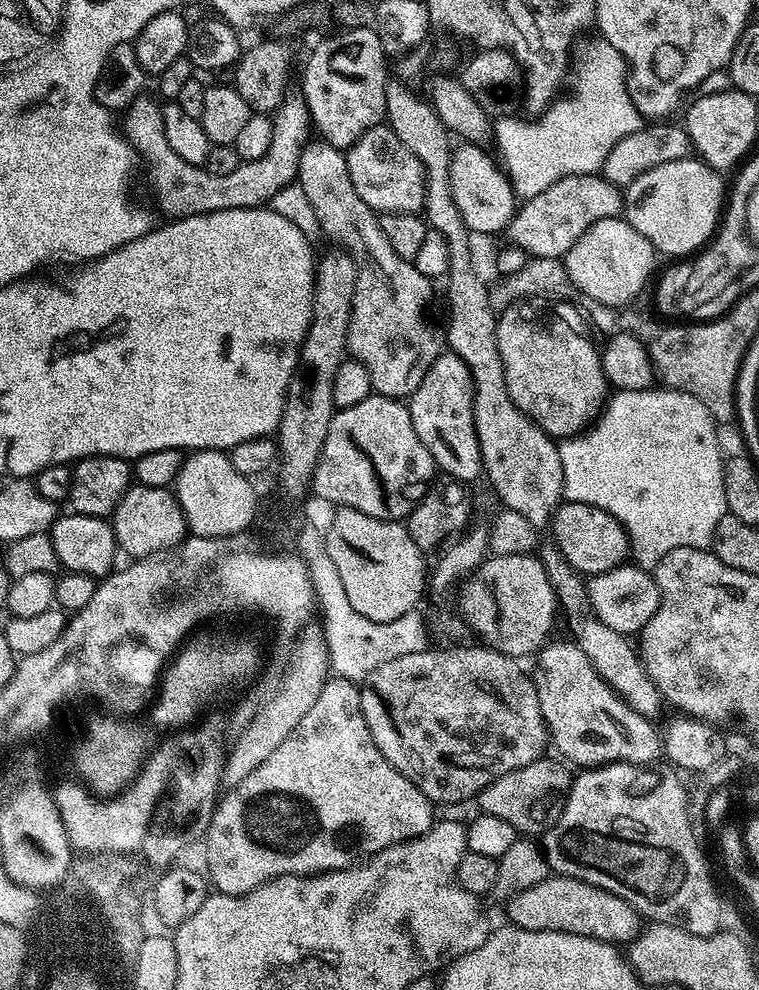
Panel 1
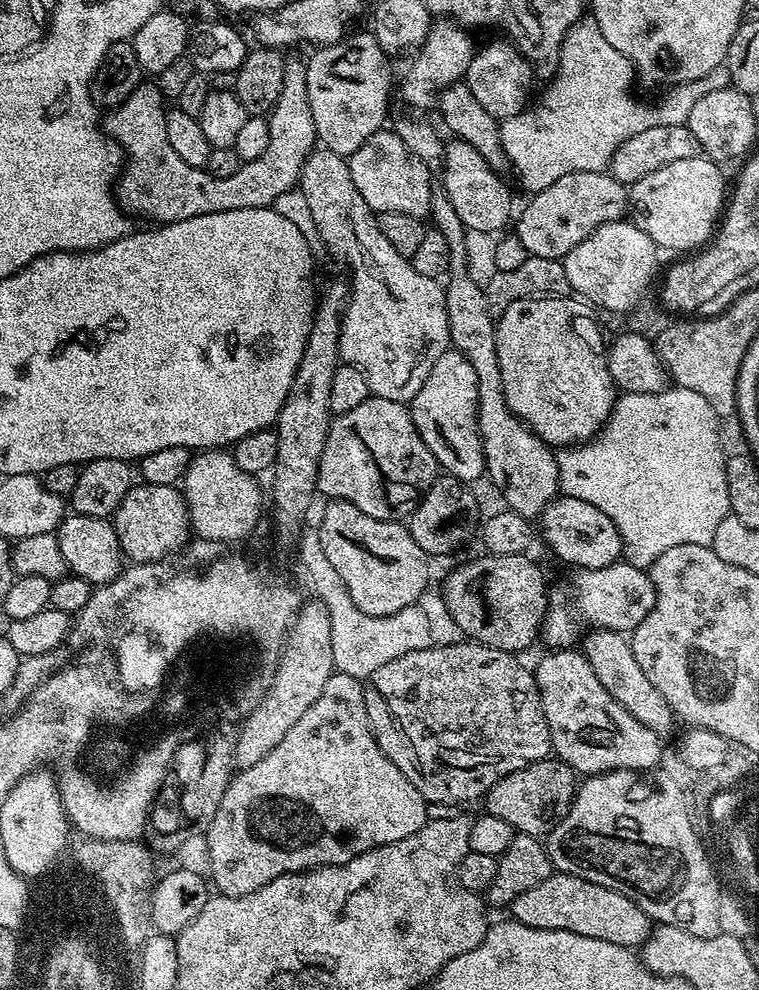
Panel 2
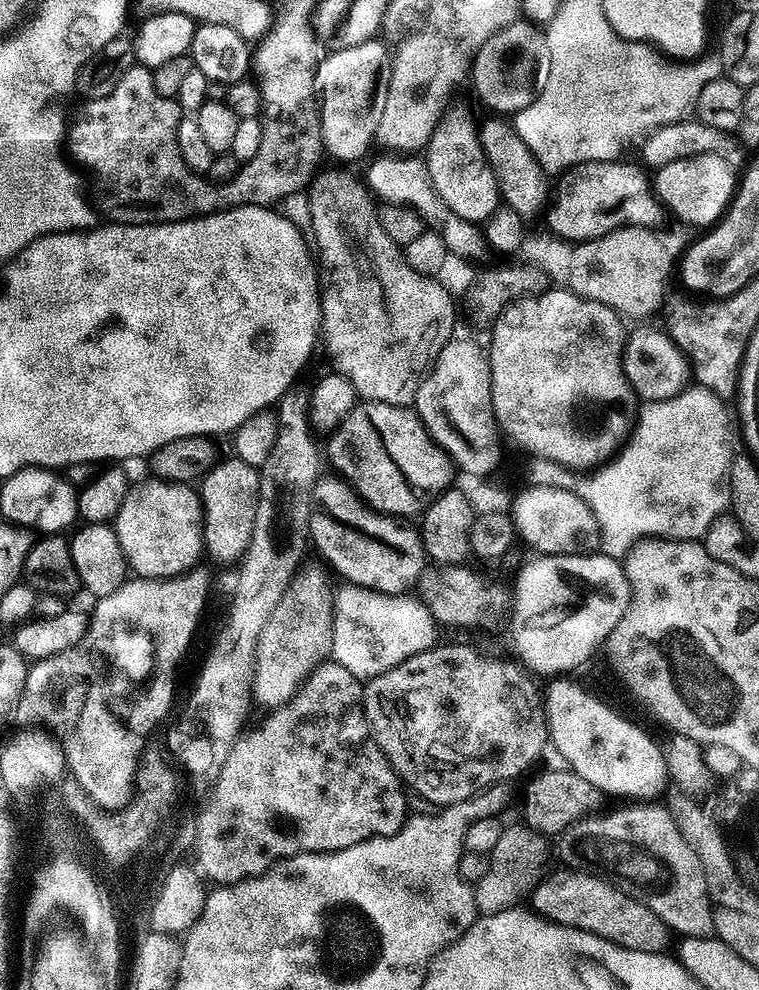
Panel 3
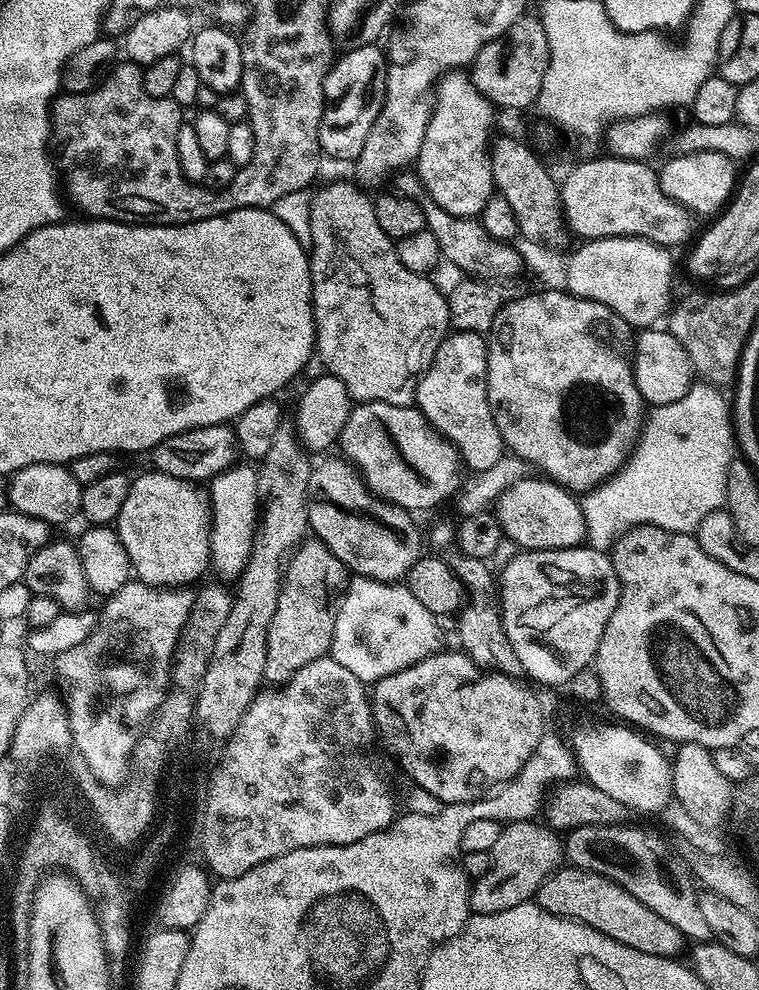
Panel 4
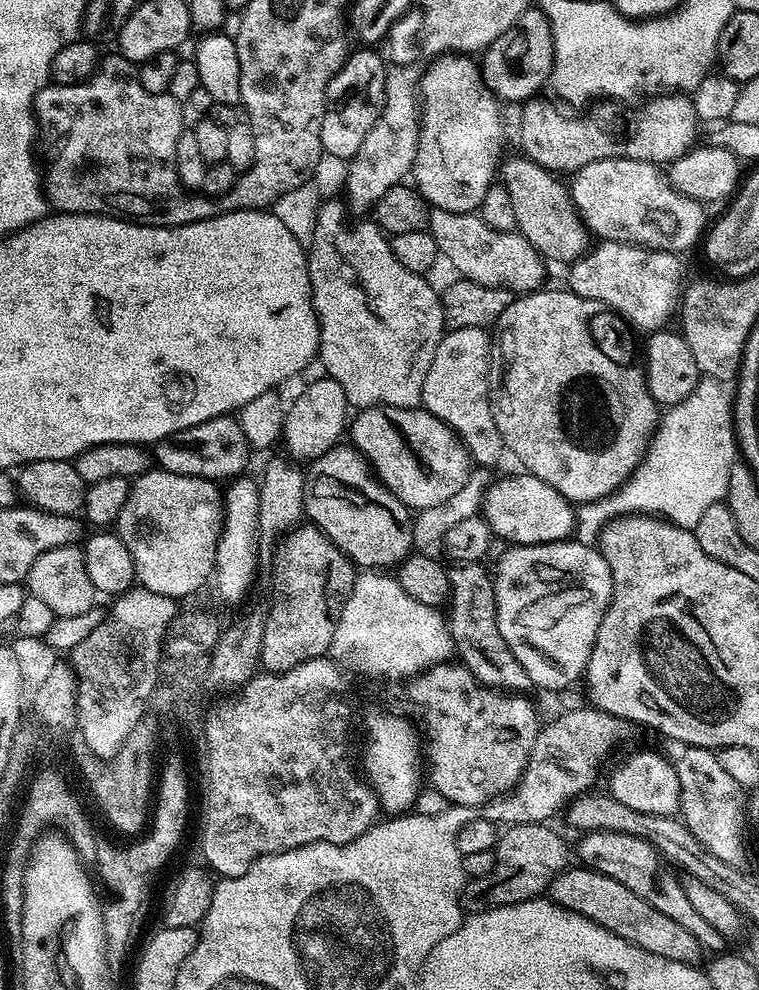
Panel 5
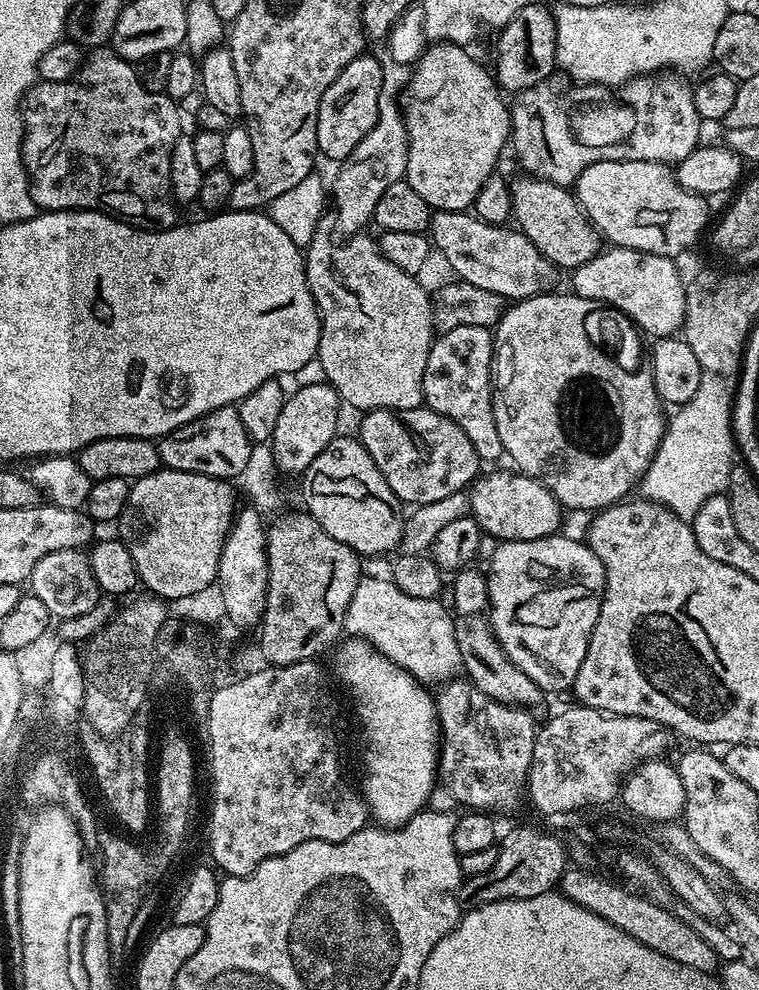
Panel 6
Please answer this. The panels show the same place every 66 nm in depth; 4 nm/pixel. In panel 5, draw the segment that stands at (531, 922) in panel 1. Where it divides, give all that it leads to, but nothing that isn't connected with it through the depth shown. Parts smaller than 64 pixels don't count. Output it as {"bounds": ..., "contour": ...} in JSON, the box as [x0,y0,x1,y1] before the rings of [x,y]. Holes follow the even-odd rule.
{"bounds":[549,866,704,965],"contour":[[[570,866],[560,872],[549,884],[549,899],[571,912],[582,914],[587,920],[625,938],[632,945],[647,950],[660,958],[678,961],[680,964],[697,965],[704,954],[700,943],[690,930],[685,930],[674,918],[654,910],[648,902],[638,898],[632,890],[596,869],[583,866]]]}

